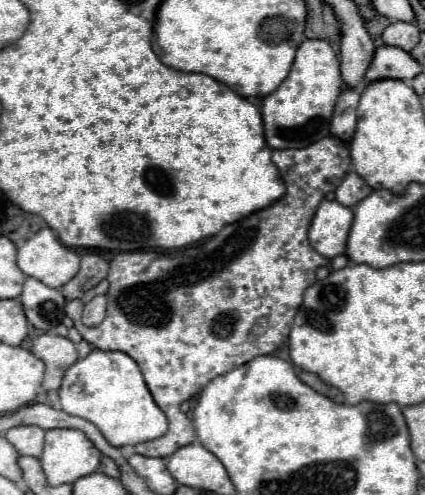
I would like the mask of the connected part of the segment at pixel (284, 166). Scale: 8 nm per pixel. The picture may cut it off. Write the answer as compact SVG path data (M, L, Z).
M326 136L300 150L274 150L272 162L286 184L286 194L280 200L240 222L224 226L222 232L200 246L174 252L118 252L110 260L106 318L94 328L74 324L82 338L94 348L120 350L134 358L156 404L172 420L182 414L178 406L198 394L216 376L256 356L272 354L288 338L304 290L316 282L316 268L328 266L328 258L310 246L308 226L322 198L332 192L350 170L348 142L338 136Z

